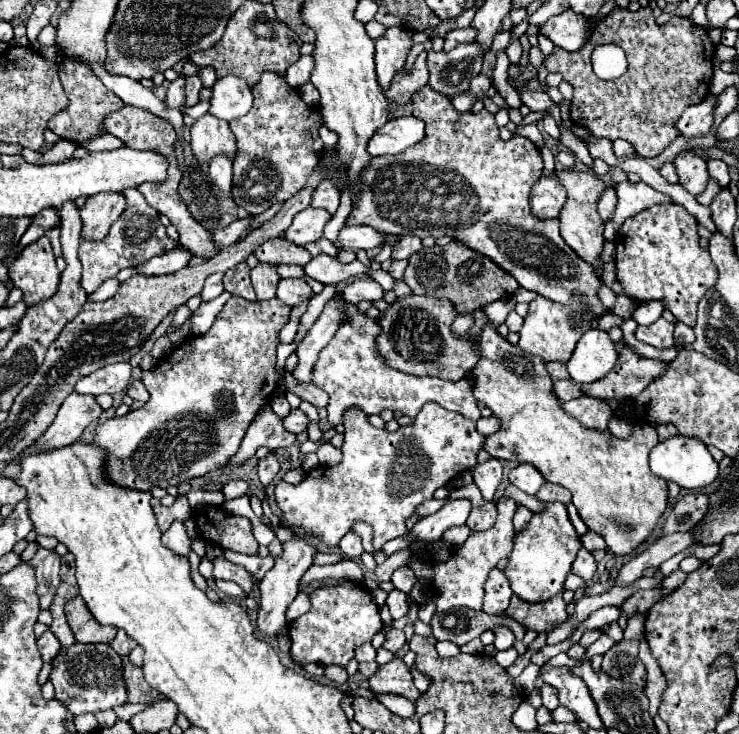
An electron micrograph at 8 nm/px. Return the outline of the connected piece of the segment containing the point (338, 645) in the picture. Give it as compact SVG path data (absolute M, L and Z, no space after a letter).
M343 581L335 585L321 587L311 593L311 609L299 619L289 623L291 637L291 659L297 665L321 663L345 667L353 657L355 649L371 643L373 635L383 629L379 607L373 603L369 591L355 581Z

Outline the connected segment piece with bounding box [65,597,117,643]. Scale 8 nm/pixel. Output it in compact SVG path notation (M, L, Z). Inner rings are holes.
M75 597L65 605L65 615L79 643L109 643L115 639L117 627L97 623L81 597Z

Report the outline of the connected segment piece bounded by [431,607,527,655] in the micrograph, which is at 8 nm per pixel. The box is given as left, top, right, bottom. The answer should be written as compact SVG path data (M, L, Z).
M455 607L453 611L445 611L441 615L435 615L431 621L433 635L437 641L453 641L457 645L465 645L471 639L479 637L487 629L495 629L499 625L511 627L515 634L516 644L514 648L519 655L527 651L527 646L522 642L525 635L525 628L514 619L485 615L483 611L473 611L469 607Z

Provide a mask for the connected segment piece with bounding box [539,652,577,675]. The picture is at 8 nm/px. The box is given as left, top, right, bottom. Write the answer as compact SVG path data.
M562 652L546 662L540 668L539 675L541 675L545 669L548 669L551 667L566 666L568 668L571 668L575 665L577 665L577 661L571 659L570 657L568 657L566 653Z

